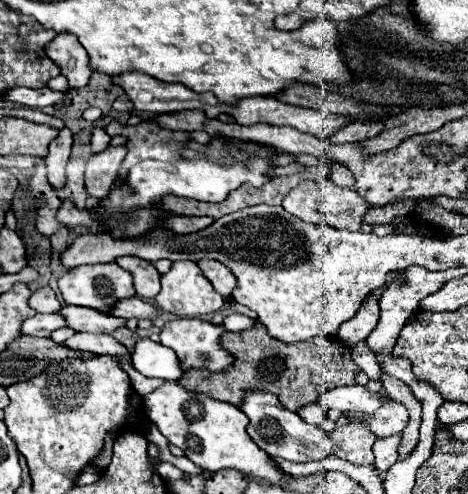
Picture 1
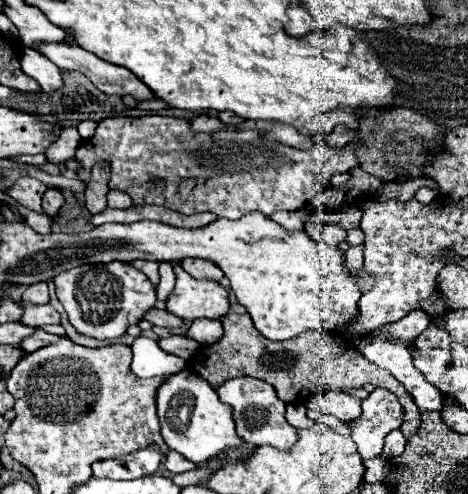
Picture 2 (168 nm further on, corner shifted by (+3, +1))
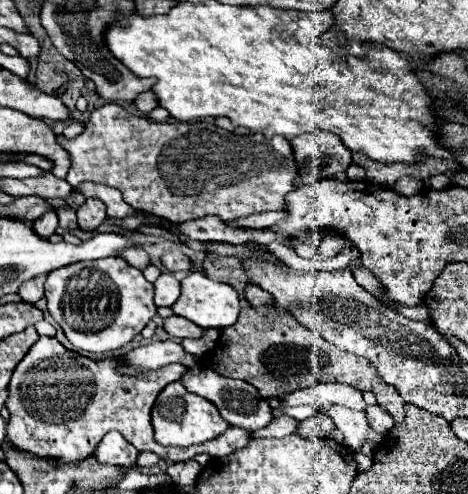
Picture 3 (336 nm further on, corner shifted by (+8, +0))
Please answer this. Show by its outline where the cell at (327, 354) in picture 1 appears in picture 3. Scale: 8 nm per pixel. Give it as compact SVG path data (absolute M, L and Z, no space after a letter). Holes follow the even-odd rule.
M244 308L236 324L220 330L216 348L200 358L200 366L224 374L226 378L240 378L250 382L258 388L262 398L276 398L300 388L314 386L318 382L342 382L362 392L374 392L378 404L392 414L396 424L400 424L406 416L406 402L400 392L394 386L384 384L376 368L366 358L336 348L318 332L300 324L296 318L276 310Z

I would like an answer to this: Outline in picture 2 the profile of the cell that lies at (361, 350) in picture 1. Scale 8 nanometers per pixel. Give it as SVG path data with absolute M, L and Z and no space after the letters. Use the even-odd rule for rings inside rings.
M375 389L363 401L363 413L357 421L347 423L363 461L381 457L383 439L403 423L403 409L397 397L385 389Z

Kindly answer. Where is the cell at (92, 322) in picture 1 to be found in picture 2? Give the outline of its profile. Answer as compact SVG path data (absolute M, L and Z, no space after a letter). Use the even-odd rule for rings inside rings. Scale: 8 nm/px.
M19 301L19 305L23 307L23 315L21 315L21 323L25 325L33 325L33 327L43 327L47 323L59 323L59 313L49 305L29 305L25 301Z

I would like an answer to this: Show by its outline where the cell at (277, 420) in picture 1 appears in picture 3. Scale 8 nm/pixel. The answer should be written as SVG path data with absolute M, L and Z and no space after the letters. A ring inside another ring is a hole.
M192 368L192 370L188 370L188 374L184 374L182 382L190 392L214 402L218 412L220 412L220 416L230 426L238 426L238 428L242 428L242 430L246 430L250 434L266 428L274 418L272 416L272 406L258 394L258 390L252 384L248 384L244 380L224 378L224 376L216 374L214 370L208 370L208 368Z

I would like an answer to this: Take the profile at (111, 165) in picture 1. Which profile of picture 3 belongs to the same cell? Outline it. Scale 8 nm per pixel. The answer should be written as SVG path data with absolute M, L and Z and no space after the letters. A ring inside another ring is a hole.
M88 198L80 208L78 208L78 226L80 230L96 230L104 218L106 218L106 206L98 198Z

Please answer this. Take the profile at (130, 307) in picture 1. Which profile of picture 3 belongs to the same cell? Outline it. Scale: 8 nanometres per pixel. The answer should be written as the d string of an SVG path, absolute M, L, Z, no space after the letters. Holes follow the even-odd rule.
M168 316L164 318L164 330L174 336L174 338L198 338L202 336L202 328L192 324L190 320L182 318L182 316Z

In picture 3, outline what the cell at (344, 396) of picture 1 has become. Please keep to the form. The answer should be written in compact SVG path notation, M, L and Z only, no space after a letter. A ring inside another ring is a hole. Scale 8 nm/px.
M340 404L340 406L330 406L328 416L342 430L344 444L350 450L358 450L358 446L364 444L366 440L380 442L380 436L370 430L364 412L358 412L358 410L352 410L352 408L346 408Z

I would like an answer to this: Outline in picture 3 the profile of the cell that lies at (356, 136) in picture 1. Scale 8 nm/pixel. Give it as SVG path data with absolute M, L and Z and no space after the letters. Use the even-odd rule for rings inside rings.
M312 132L296 136L292 142L296 162L300 164L300 176L296 186L306 186L324 178L332 178L338 172L346 172L352 164L350 150L330 132Z

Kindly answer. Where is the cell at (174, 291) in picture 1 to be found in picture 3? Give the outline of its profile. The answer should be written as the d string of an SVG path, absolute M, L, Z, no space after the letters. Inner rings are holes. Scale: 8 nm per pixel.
M188 272L182 278L180 288L182 288L180 298L170 306L174 314L192 320L200 328L218 328L218 330L224 326L232 326L238 320L238 312L240 312L238 292L232 286L210 280L204 272Z

